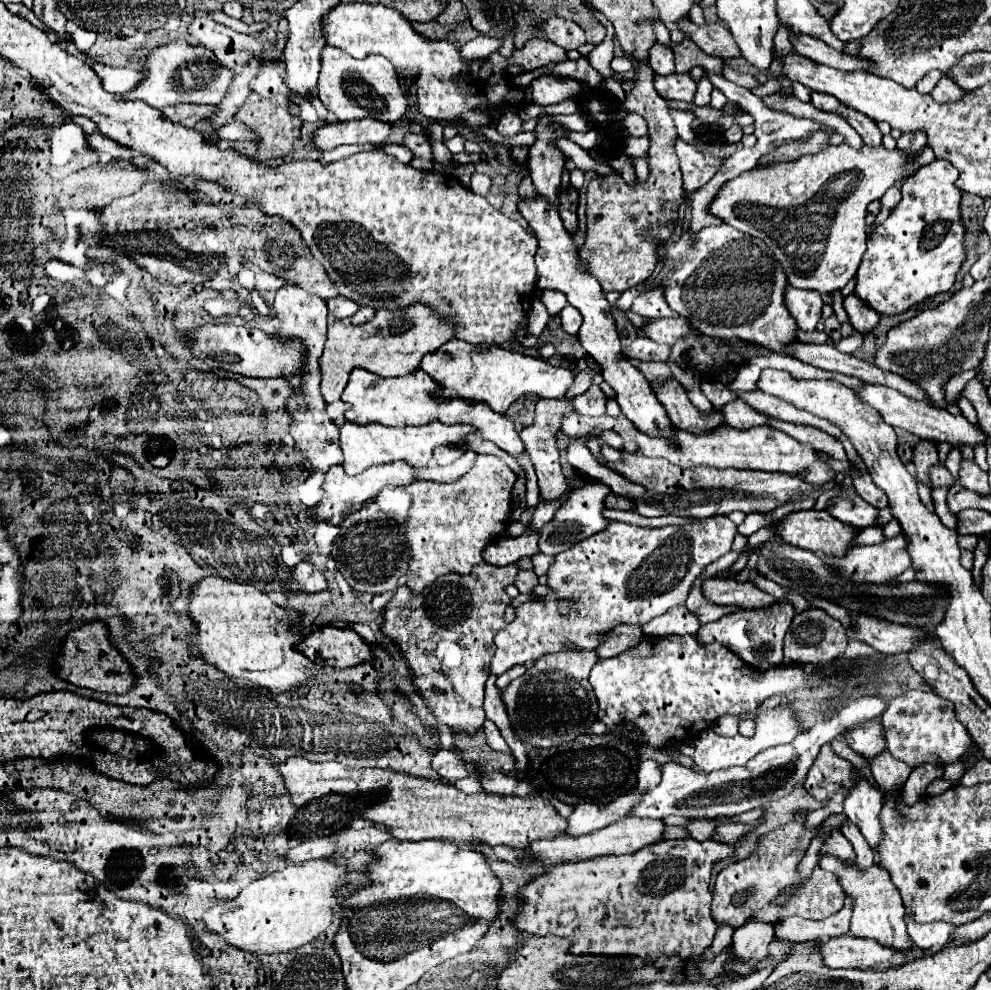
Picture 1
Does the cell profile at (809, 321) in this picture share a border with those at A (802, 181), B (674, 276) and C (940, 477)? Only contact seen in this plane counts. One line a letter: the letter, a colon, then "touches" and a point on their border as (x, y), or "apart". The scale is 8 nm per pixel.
A: touches (804, 289)
B: touches (788, 309)
C: apart

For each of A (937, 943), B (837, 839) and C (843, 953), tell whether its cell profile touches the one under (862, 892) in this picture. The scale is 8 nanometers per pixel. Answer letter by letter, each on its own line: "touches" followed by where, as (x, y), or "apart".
A: touches (908, 933)
B: touches (837, 857)
C: touches (874, 940)

